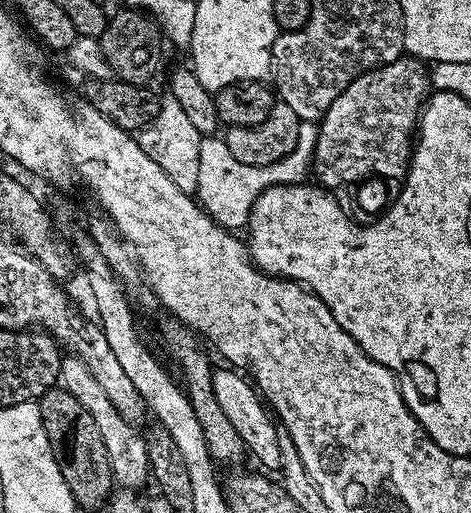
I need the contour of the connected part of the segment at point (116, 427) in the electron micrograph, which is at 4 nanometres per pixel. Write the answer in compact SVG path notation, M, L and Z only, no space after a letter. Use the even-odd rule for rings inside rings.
M73 354L63 355L57 387L68 390L68 394L72 394L72 398L76 398L76 402L80 402L80 406L84 406L88 414L92 414L92 419L96 421L100 430L100 438L104 438L104 446L108 450L108 462L114 471L115 485L126 490L139 490L138 488L145 486L146 480L148 484L152 473L145 435L141 431L138 433L139 429L126 421L112 402L112 398L104 394L103 387L100 386L100 382L96 382L92 370L88 370L82 357Z

